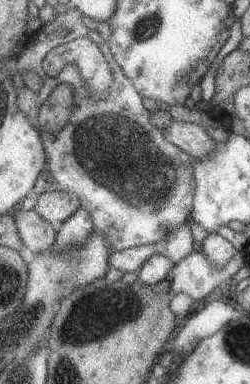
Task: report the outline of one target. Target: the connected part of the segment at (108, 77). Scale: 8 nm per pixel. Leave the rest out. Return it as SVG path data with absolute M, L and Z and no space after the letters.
M78 37L50 49L42 60L42 68L52 78L66 64L74 64L78 68L84 84L88 84L92 100L104 98L112 84L112 73L95 42L86 37Z

